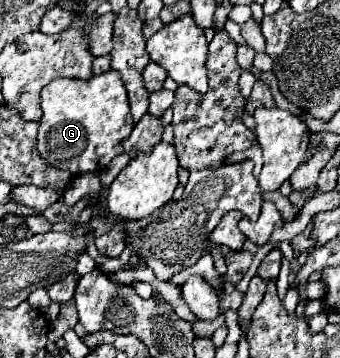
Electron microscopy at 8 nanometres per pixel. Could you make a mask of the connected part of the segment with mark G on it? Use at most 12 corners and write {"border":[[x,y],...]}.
{"border":[[114,70],[50,80],[38,152],[104,170],[134,128]]}

